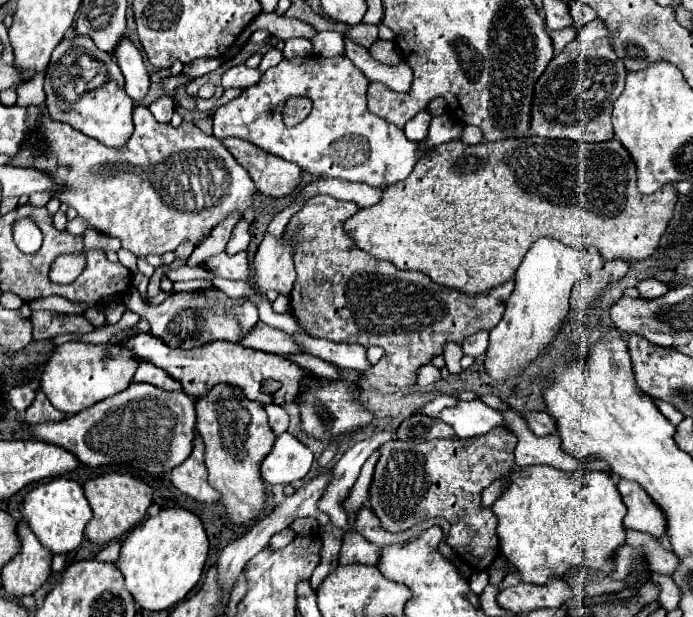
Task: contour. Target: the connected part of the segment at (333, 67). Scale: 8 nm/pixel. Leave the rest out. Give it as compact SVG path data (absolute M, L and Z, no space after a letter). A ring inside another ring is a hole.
M320 55L314 57L294 57L282 59L278 65L270 67L262 75L256 87L248 87L242 91L240 97L232 99L226 105L220 105L214 113L214 137L238 137L244 139L272 155L278 155L290 163L296 163L302 171L318 177L336 177L342 181L356 181L366 183L372 187L392 185L410 175L414 165L430 153L430 149L420 147L418 141L408 141L404 131L366 109L366 77L364 73L354 67L354 63L346 57L330 57L324 59ZM290 95L308 95L314 101L314 111L300 123L296 129L288 129L282 123L282 105Z

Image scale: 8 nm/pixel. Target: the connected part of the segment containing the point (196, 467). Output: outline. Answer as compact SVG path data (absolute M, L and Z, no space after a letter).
M200 435L194 437L194 447L192 447L192 455L180 465L172 469L172 483L174 487L178 487L184 495L196 499L196 501L204 501L204 503L214 503L220 499L218 491L212 489L206 481L208 471L204 465L204 441L200 439Z

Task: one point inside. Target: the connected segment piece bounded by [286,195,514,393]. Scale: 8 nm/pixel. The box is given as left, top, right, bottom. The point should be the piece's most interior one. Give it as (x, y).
(342, 294)

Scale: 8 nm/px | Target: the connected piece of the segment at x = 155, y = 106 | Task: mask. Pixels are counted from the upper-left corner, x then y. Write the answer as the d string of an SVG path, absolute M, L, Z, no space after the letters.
M160 97L154 103L150 103L148 109L158 121L170 121L172 113L174 113L174 103L170 97Z

